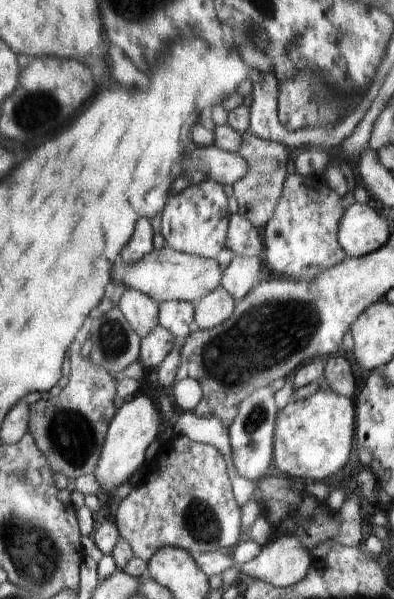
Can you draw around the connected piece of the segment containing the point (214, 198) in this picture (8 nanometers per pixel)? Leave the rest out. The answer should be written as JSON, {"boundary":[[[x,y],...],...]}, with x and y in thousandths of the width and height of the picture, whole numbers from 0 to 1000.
{"boundary":[[[525,299],[500,307],[480,307],[457,322],[426,327],[409,354],[406,391],[419,401],[416,407],[449,421],[546,434],[571,412],[579,371],[589,359],[566,312]]]}

